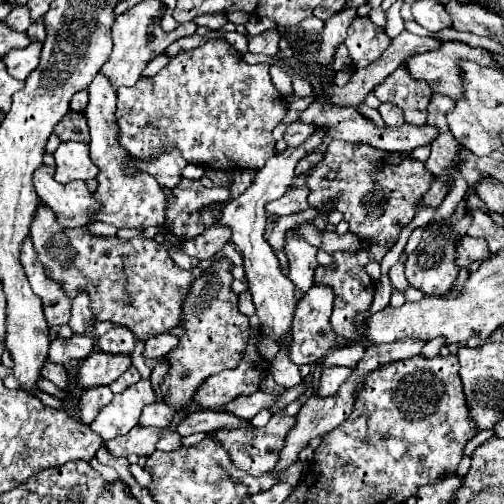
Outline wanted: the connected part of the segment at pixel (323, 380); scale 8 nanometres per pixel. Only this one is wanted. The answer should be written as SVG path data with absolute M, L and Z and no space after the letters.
M330 367L330 369L324 369L322 377L320 377L318 397L334 395L340 389L340 385L350 377L350 373L352 373L352 369L348 369L348 367Z

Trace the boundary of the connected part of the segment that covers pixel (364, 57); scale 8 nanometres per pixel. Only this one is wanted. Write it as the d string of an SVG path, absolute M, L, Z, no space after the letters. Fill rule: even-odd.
M356 17L348 29L348 37L344 45L348 47L354 69L364 69L388 49L392 39L386 35L382 27L376 27L368 17Z

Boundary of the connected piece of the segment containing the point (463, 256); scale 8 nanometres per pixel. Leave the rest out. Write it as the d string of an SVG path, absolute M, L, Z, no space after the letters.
M462 237L460 247L458 247L458 257L456 263L460 267L468 267L472 261L484 261L486 257L492 257L488 243L484 239L474 239L474 237Z

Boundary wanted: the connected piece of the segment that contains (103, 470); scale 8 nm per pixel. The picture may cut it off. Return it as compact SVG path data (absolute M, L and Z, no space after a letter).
M96 457L92 459L90 465L92 465L92 469L96 469L96 471L106 479L106 481L116 481L116 479L118 479L118 473L116 473L112 467L104 467L104 465L100 465Z

